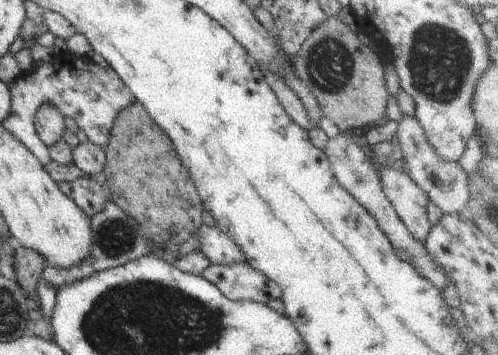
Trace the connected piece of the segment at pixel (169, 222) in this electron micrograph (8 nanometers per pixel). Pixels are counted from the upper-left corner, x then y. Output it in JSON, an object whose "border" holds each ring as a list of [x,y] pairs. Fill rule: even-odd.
{"border":[[[133,101],[127,109],[119,111],[109,135],[110,140],[104,149],[106,164],[102,174],[108,198],[115,202],[117,207],[123,209],[131,219],[135,219],[143,235],[147,235],[151,241],[152,254],[157,259],[172,264],[179,255],[177,249],[180,244],[186,238],[196,236],[202,224],[203,203],[199,201],[195,187],[191,187],[187,169],[179,163],[179,157],[167,133],[151,119],[147,109],[139,101]]]}

